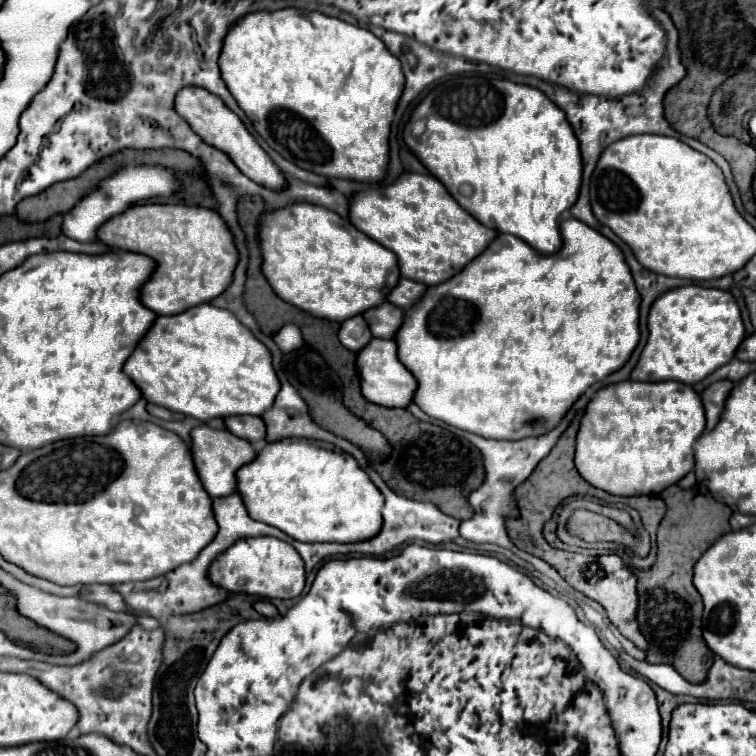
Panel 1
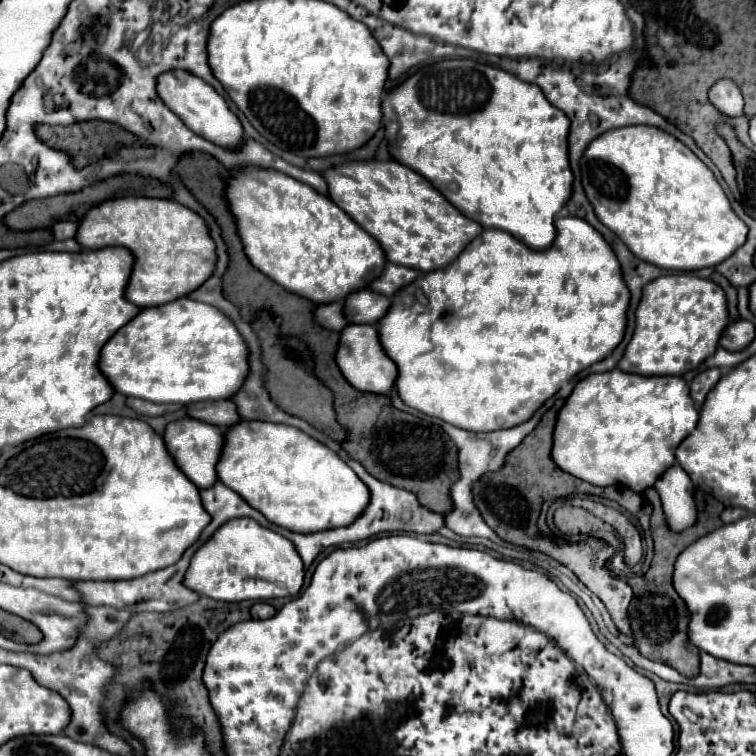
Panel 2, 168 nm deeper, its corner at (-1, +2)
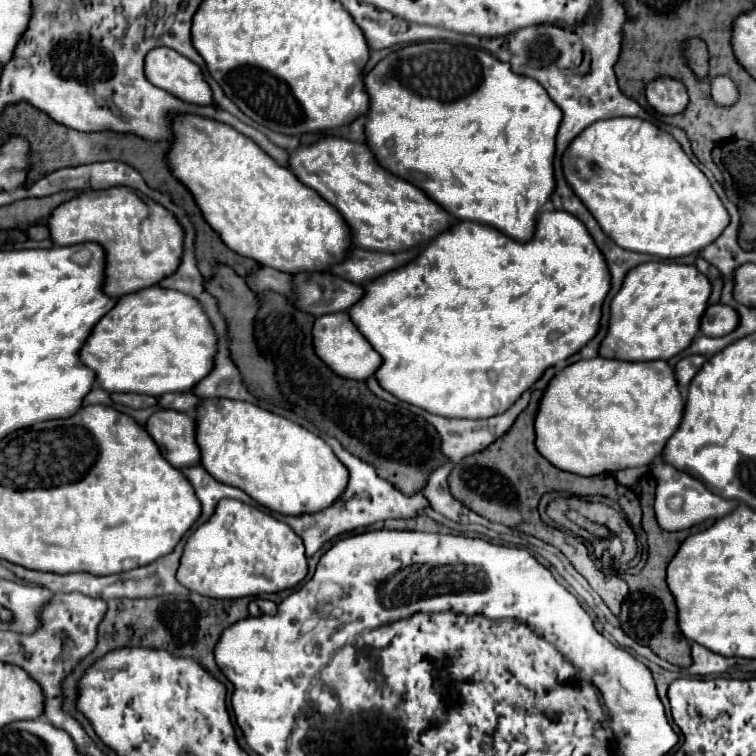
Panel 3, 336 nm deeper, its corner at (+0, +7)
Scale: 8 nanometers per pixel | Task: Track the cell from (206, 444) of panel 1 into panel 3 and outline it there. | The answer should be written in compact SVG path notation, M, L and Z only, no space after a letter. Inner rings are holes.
M160 409L148 417L146 431L156 441L160 453L164 453L164 459L176 469L200 463L194 417L172 409Z

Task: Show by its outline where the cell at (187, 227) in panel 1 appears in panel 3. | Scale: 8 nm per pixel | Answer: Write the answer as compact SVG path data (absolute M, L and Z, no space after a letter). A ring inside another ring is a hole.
M110 187L104 191L84 191L76 195L72 201L66 201L64 205L60 205L60 209L56 209L56 213L52 213L52 217L48 219L48 231L50 231L52 243L60 247L94 241L104 249L106 267L104 267L102 291L110 295L112 299L118 299L126 293L140 291L148 285L156 285L160 279L176 271L182 257L184 231L180 223L176 221L176 217L170 211L166 211L162 205L158 205L156 201L148 199L146 195L130 187Z

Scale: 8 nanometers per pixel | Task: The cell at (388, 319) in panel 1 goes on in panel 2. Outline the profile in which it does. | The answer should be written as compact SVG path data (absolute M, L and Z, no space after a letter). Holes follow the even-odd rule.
M369 288L349 294L345 300L345 316L353 324L379 324L383 314L389 310L391 300Z

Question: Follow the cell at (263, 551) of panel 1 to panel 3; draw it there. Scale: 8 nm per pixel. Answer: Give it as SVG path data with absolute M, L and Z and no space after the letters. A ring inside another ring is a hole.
M222 499L214 515L186 541L178 581L206 597L234 599L276 593L298 585L308 573L304 543L284 521L238 499Z

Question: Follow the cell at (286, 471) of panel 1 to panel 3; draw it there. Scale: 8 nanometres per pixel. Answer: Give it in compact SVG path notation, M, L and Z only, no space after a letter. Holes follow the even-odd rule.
M202 399L196 407L196 443L200 447L200 465L218 481L234 485L248 493L260 505L286 515L314 513L326 509L348 483L348 469L340 465L330 445L306 427L280 417L258 405L234 399Z

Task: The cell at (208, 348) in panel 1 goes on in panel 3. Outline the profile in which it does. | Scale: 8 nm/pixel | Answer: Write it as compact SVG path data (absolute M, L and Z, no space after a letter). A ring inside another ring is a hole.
M152 285L148 289L140 289L140 293L128 293L126 297L116 299L114 307L94 325L92 333L84 341L80 359L96 373L98 385L108 393L130 391L158 397L174 391L190 391L202 377L212 371L214 353L216 335L200 303L180 291Z

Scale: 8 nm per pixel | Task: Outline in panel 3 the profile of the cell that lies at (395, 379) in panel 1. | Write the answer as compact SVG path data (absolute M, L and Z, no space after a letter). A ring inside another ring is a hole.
M328 313L324 317L316 317L312 327L312 341L316 355L344 379L364 381L366 377L372 377L382 363L380 355L372 349L372 345L364 339L364 335L352 325L348 313Z

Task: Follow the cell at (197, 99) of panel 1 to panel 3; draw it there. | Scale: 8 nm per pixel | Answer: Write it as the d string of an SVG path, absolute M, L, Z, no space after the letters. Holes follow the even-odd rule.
M156 47L144 57L144 73L148 81L182 101L196 105L210 105L212 91L202 79L202 71L196 63L168 47Z

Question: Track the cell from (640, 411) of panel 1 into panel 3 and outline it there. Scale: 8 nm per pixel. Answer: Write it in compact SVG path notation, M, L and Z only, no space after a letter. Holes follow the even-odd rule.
M594 357L588 361L576 361L560 369L548 383L534 421L536 449L558 469L576 475L600 475L614 473L628 467L644 467L652 463L664 443L674 435L682 421L684 401L680 397L674 369L668 361L612 361Z

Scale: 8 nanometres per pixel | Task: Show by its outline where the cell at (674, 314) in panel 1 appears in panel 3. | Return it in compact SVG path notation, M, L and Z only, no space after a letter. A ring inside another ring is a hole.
M642 263L630 269L622 281L620 291L614 295L610 303L610 325L608 333L600 345L600 355L616 357L626 361L654 361L654 359L670 359L684 351L698 333L700 317L708 307L710 297L710 281L694 267L680 263Z

